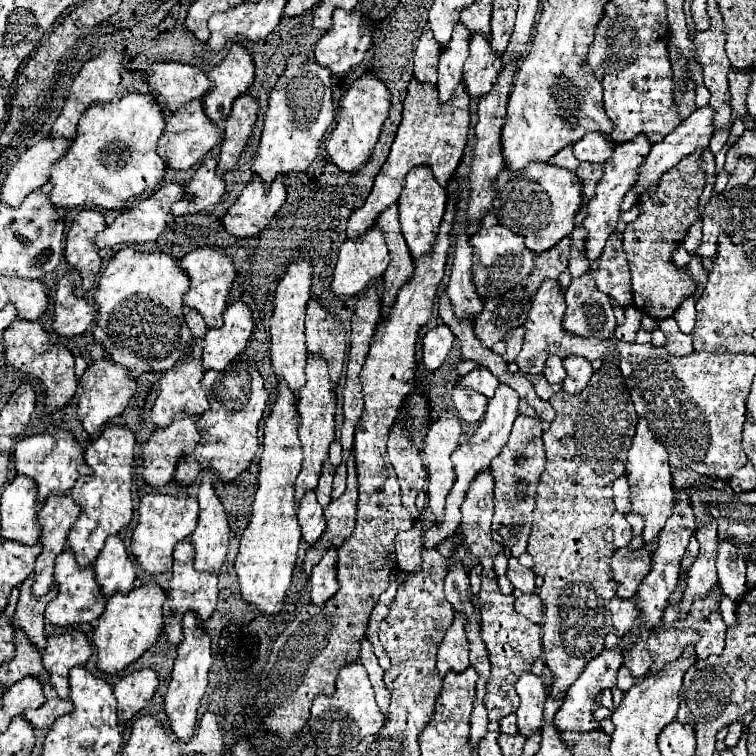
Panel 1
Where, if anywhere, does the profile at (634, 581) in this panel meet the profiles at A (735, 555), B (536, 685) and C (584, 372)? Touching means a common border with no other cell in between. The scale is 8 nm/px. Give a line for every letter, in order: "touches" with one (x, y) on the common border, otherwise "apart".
A: apart
B: apart
C: apart

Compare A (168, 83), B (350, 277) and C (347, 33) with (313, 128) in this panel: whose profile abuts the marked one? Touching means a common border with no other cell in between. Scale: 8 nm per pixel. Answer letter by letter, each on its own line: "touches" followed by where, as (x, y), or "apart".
A: apart
B: apart
C: touches (321, 65)

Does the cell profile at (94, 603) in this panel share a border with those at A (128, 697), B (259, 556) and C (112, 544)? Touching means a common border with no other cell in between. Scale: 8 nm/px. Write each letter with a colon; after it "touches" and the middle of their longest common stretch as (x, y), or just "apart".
A: apart
B: apart
C: touches (98, 582)

